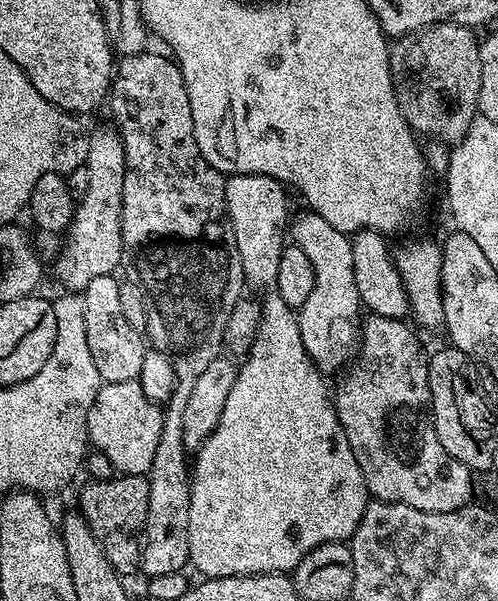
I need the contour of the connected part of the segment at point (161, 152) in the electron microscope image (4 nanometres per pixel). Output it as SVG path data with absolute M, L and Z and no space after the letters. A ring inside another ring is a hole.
M147 48L141 54L128 54L119 57L116 62L116 69L112 79L110 93L108 95L108 107L113 125L117 127L122 136L124 144L124 156L126 157L126 175L124 176L124 204L122 205L122 253L127 259L134 258L134 266L138 269L136 281L142 287L147 305L147 326L145 337L153 349L162 353L170 361L174 369L174 391L170 401L165 403L162 415L162 427L160 428L160 440L156 444L156 456L152 460L152 468L149 472L150 487L148 488L148 516L146 517L146 529L144 531L144 541L142 544L142 560L140 563L141 573L154 578L157 574L174 574L177 570L182 570L190 562L190 545L188 544L188 512L190 511L190 479L192 477L191 467L188 465L188 451L184 444L184 408L188 405L188 396L192 396L192 384L196 384L197 378L223 353L224 328L227 327L228 316L232 313L232 308L236 307L238 298L243 297L244 283L246 277L242 271L242 261L240 252L236 248L236 236L230 227L230 215L228 213L228 203L225 200L225 188L227 175L220 173L208 160L202 158L200 148L196 144L196 132L192 128L192 104L188 100L188 92L184 84L184 76L180 72L177 62L173 57L165 53L153 54L153 49Z

